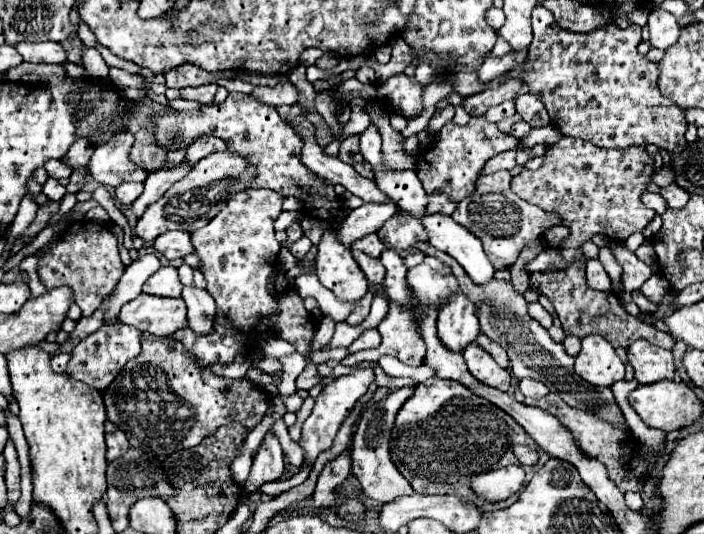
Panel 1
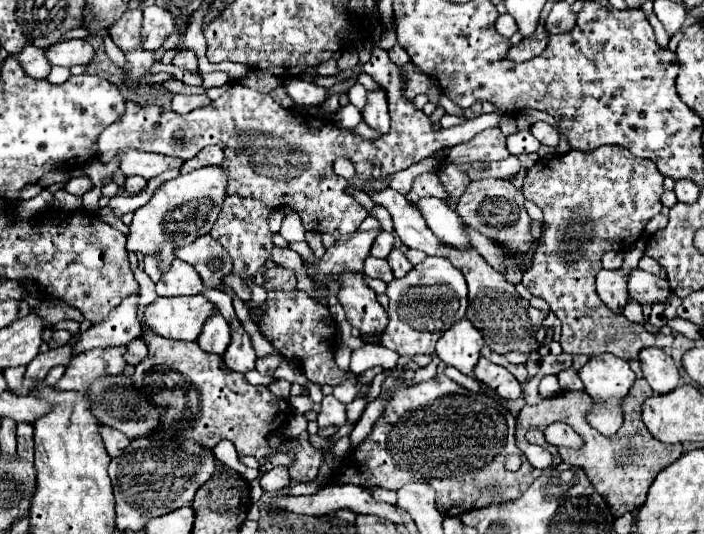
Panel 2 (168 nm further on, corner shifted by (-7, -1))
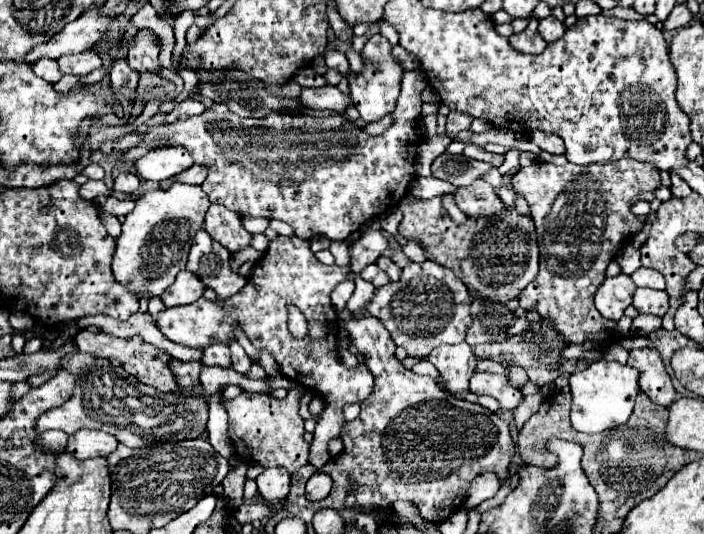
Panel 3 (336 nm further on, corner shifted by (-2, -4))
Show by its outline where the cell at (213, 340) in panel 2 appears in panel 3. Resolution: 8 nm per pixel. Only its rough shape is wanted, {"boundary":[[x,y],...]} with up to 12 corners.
{"boundary":[[213,342],[203,350],[205,366],[231,366],[227,344]]}

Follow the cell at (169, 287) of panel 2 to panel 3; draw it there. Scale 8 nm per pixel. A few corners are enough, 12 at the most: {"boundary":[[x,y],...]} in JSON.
{"boundary":[[189,270],[161,294],[165,306],[195,302],[205,286]]}

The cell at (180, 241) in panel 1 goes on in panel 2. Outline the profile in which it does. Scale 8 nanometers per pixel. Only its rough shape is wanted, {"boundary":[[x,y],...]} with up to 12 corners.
{"boundary":[[210,235],[176,249],[206,287],[224,289],[232,259]]}

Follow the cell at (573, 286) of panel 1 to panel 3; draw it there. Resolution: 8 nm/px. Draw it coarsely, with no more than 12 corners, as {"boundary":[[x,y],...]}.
{"boundary":[[631,158],[531,164],[539,272],[519,294],[567,346],[611,344],[593,294],[661,186]]}

